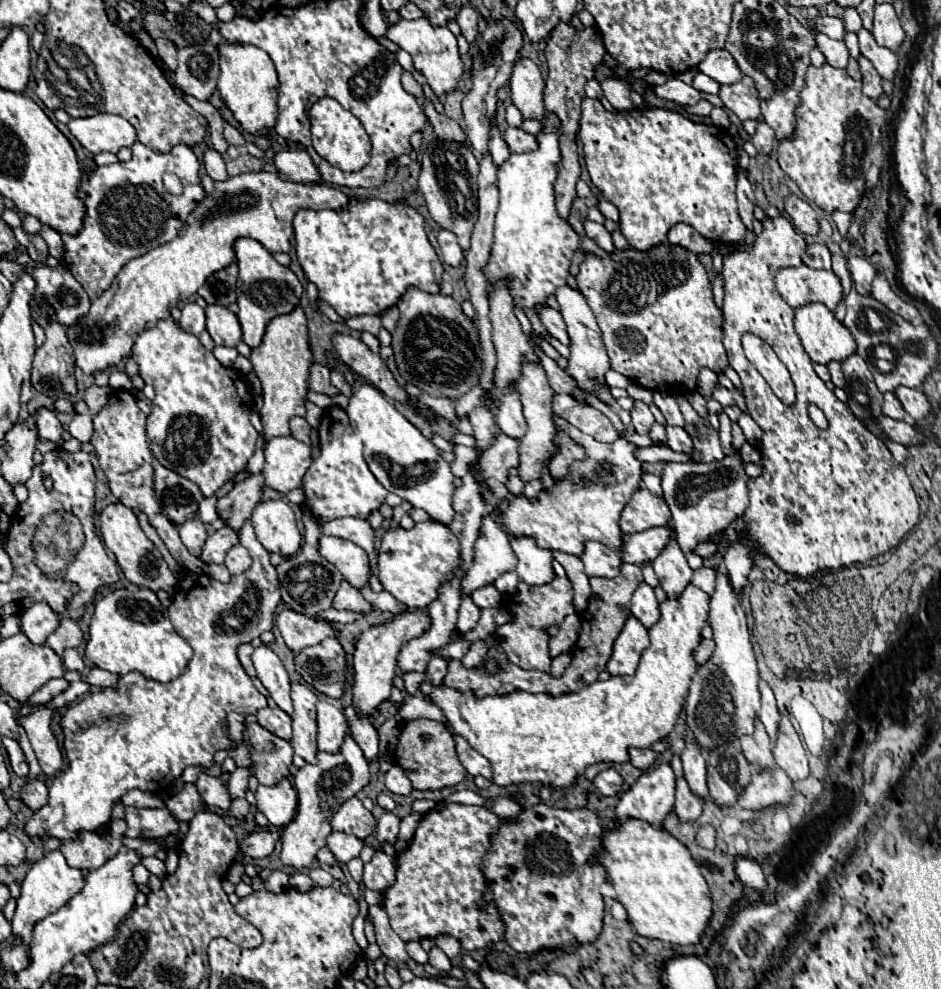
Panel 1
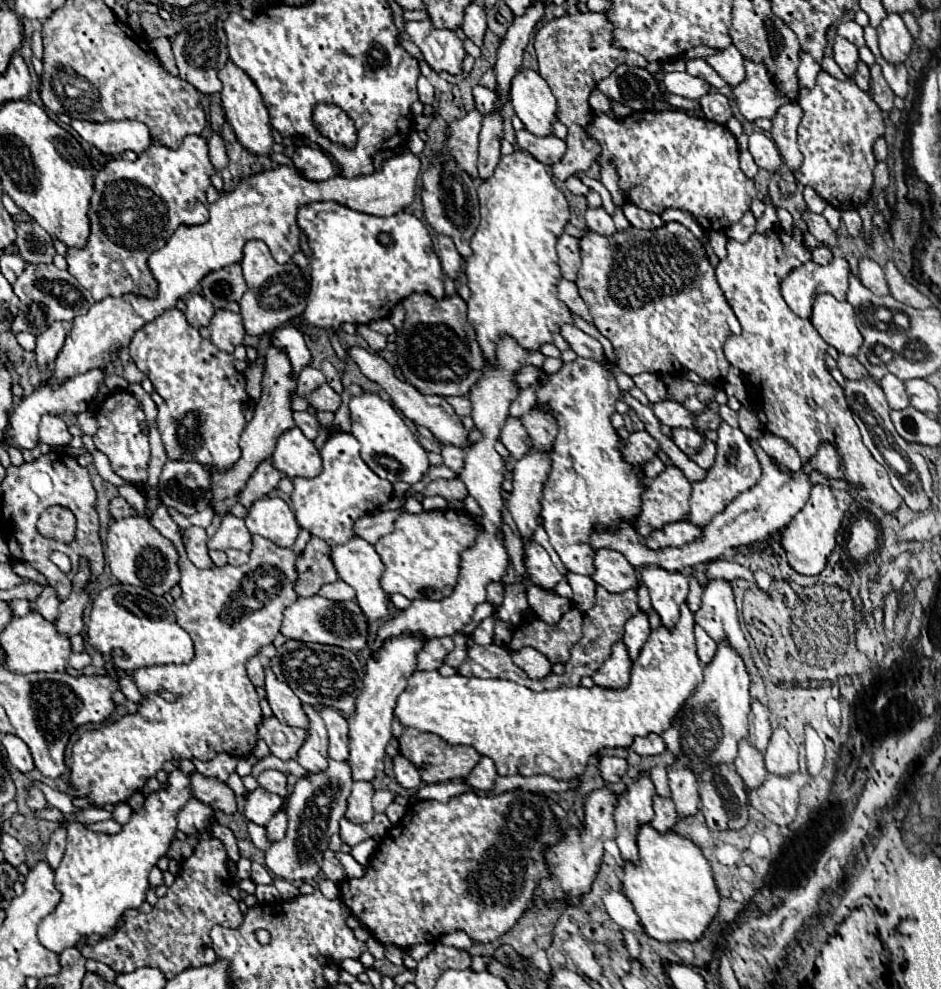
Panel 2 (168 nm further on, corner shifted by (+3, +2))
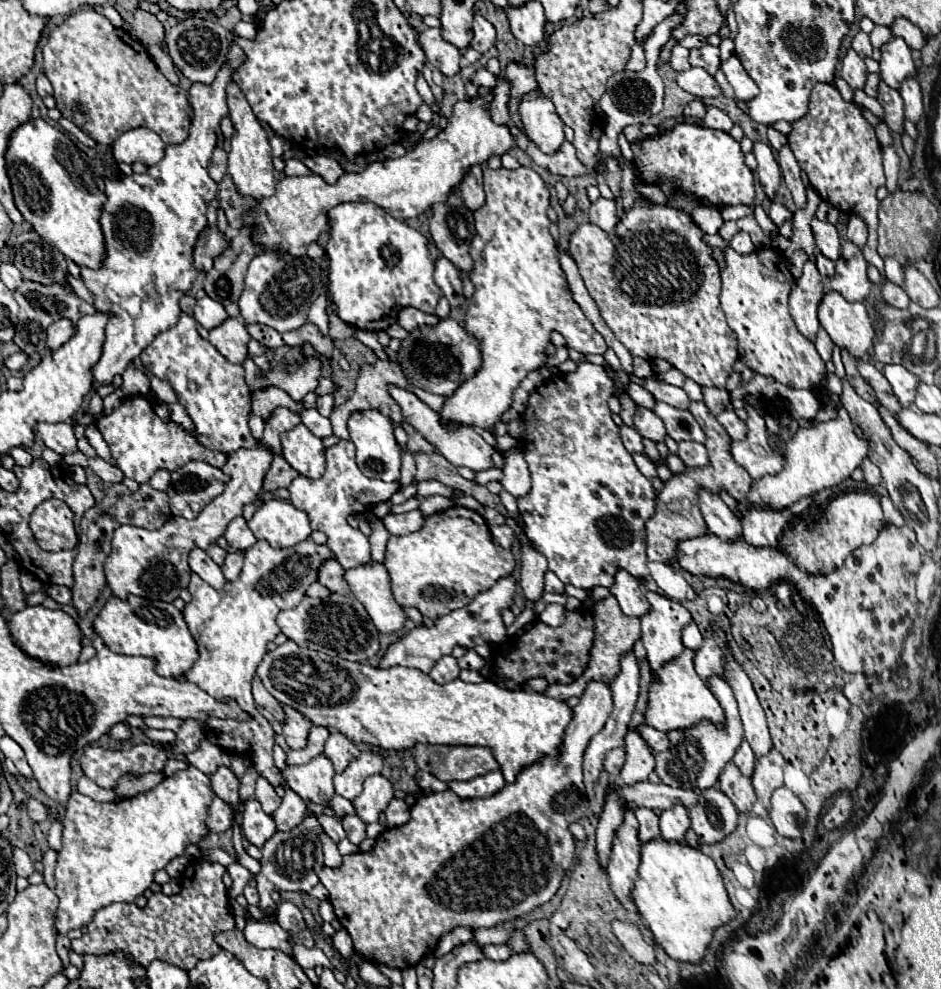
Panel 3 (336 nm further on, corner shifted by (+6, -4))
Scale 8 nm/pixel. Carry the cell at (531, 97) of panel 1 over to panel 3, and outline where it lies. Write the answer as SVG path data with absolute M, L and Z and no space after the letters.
M531 92L521 98L519 112L529 140L533 140L543 154L555 154L565 142L565 134L563 120L557 116L553 102L541 92Z

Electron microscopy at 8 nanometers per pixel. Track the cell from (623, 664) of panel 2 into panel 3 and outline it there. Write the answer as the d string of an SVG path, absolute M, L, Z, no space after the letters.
M589 682L585 694L581 696L579 704L573 708L573 718L567 724L563 742L559 746L559 754L555 756L543 756L539 762L533 762L531 766L523 768L517 776L517 780L513 784L505 784L503 790L499 790L499 794L493 794L491 798L475 798L475 800L467 800L467 798L459 798L457 794L451 794L451 790L445 792L431 792L429 796L419 798L413 808L411 808L411 820L403 826L395 826L395 828L385 828L379 838L375 840L375 846L369 852L355 852L349 856L343 856L343 862L339 868L329 868L323 866L323 870L319 872L319 880L321 884L329 890L329 900L333 904L333 910L337 914L337 920L341 922L341 926L349 932L351 940L353 940L353 948L355 952L367 960L367 962L375 962L375 964L385 964L385 966L393 966L393 968L407 968L407 966L415 966L419 964L425 956L433 954L437 948L437 942L441 936L445 936L447 932L451 932L457 926L469 926L469 928L491 928L499 922L523 916L533 912L537 906L549 902L561 880L565 878L565 872L571 868L573 858L575 858L575 840L569 832L569 826L577 820L581 820L587 812L587 798L585 798L585 786L583 786L583 770L581 770L581 762L583 762L583 752L587 748L587 742L605 726L605 720L609 718L613 708L613 698L611 698L611 688L603 682Z

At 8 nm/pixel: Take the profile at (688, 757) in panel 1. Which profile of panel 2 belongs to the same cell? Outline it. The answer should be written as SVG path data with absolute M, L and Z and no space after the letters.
M672 766L668 772L672 800L676 804L676 810L680 818L694 816L698 812L700 794L698 794L698 776L690 768Z

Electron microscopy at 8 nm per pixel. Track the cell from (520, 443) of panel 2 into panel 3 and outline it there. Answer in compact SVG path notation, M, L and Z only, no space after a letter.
M513 448L507 452L507 462L503 466L503 480L501 480L505 492L509 492L513 498L521 498L523 494L529 494L531 490L531 472L527 468L527 462L523 458L521 448Z

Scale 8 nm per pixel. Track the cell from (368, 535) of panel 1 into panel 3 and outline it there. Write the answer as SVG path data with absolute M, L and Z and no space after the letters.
M417 508L413 512L407 512L407 514L387 514L385 516L385 526L389 530L389 534L395 534L395 536L401 536L401 534L411 534L415 530L421 530L425 522L425 514Z

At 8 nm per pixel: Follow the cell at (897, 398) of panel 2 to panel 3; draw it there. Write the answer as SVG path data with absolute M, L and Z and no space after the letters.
M887 364L883 374L889 380L889 384L893 386L893 392L899 398L899 402L905 408L909 408L913 404L913 398L915 398L915 392L917 392L917 384L921 382L921 378L917 374L911 374L901 364Z

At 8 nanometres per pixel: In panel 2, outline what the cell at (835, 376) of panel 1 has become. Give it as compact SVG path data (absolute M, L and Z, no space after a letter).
M840 356L838 358L838 370L844 374L846 380L858 380L862 376L868 376L866 368L854 358L854 356Z

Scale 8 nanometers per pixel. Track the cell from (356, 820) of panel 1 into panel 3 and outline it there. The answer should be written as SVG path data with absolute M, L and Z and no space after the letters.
M373 774L365 780L363 784L363 792L361 796L357 796L353 800L355 808L357 808L357 816L365 822L377 822L379 814L385 812L385 808L389 806L389 802L395 796L395 786L389 778L385 778L383 774Z

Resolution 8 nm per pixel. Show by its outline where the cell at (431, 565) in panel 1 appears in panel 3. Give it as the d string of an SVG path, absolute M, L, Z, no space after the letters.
M461 506L429 516L419 532L391 536L385 552L385 568L391 576L395 600L403 608L417 608L431 620L467 606L479 592L489 590L499 578L511 574L515 564L513 552L491 538L485 518Z

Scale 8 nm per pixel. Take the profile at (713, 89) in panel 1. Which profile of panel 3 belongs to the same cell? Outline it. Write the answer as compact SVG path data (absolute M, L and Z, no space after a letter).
M703 44L701 48L691 48L689 50L689 64L691 66L701 66L709 74L715 74L717 66L719 66L719 46Z

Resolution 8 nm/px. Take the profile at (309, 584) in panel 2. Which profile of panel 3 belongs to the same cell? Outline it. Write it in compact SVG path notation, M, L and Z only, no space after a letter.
M327 560L319 568L319 582L335 594L349 594L349 586L347 586L343 574L345 574L345 570L343 570L343 566L339 566L337 560Z

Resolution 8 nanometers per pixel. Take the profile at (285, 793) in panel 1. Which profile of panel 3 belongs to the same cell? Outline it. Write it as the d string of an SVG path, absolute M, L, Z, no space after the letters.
M251 798L251 800L245 804L241 830L243 830L245 838L247 838L253 846L263 848L263 844L277 832L277 826L275 826L273 818L263 812L261 804L259 804L255 798Z

